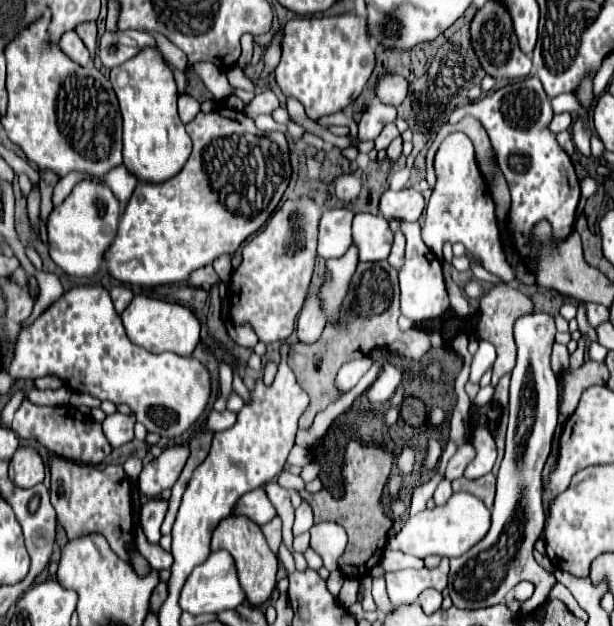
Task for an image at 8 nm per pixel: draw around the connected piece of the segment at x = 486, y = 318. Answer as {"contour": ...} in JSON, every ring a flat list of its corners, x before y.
{"contour":[[498,284,498,286,488,288,488,292,480,298,480,308,482,308,482,312,480,312,480,322,478,322,478,340,486,340,486,342,494,344,496,352,498,352,498,358,492,368,492,386,496,386,498,380,514,368,516,344,512,338,512,326,514,326,516,318,532,312,532,302,528,296,520,294,518,290,512,290,506,284]]}

